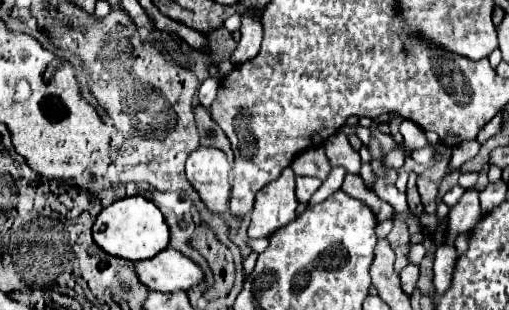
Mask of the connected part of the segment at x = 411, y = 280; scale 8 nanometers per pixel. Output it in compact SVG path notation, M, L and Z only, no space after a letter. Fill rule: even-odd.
M409 264L409 266L405 266L403 270L401 270L401 286L403 286L403 290L407 292L407 294L411 294L413 290L415 290L415 286L417 286L417 280L419 280L419 266L415 266L415 264Z

